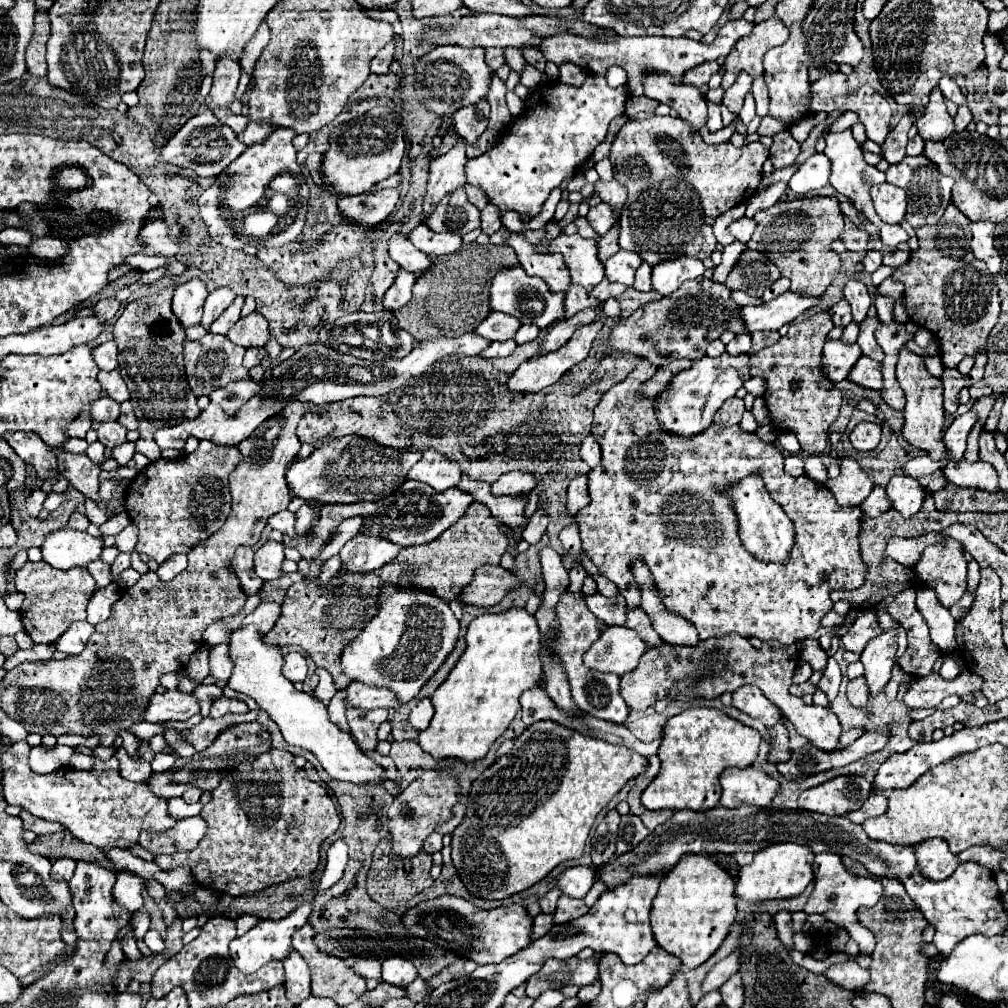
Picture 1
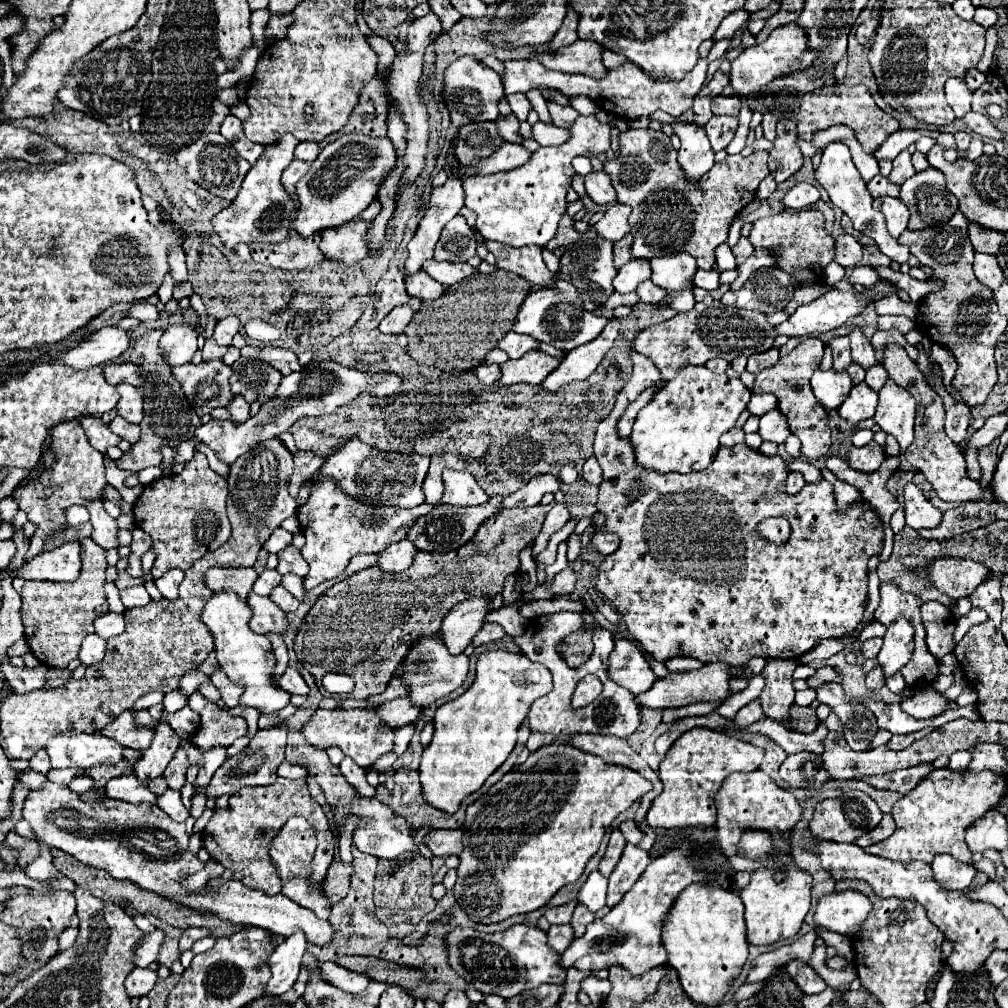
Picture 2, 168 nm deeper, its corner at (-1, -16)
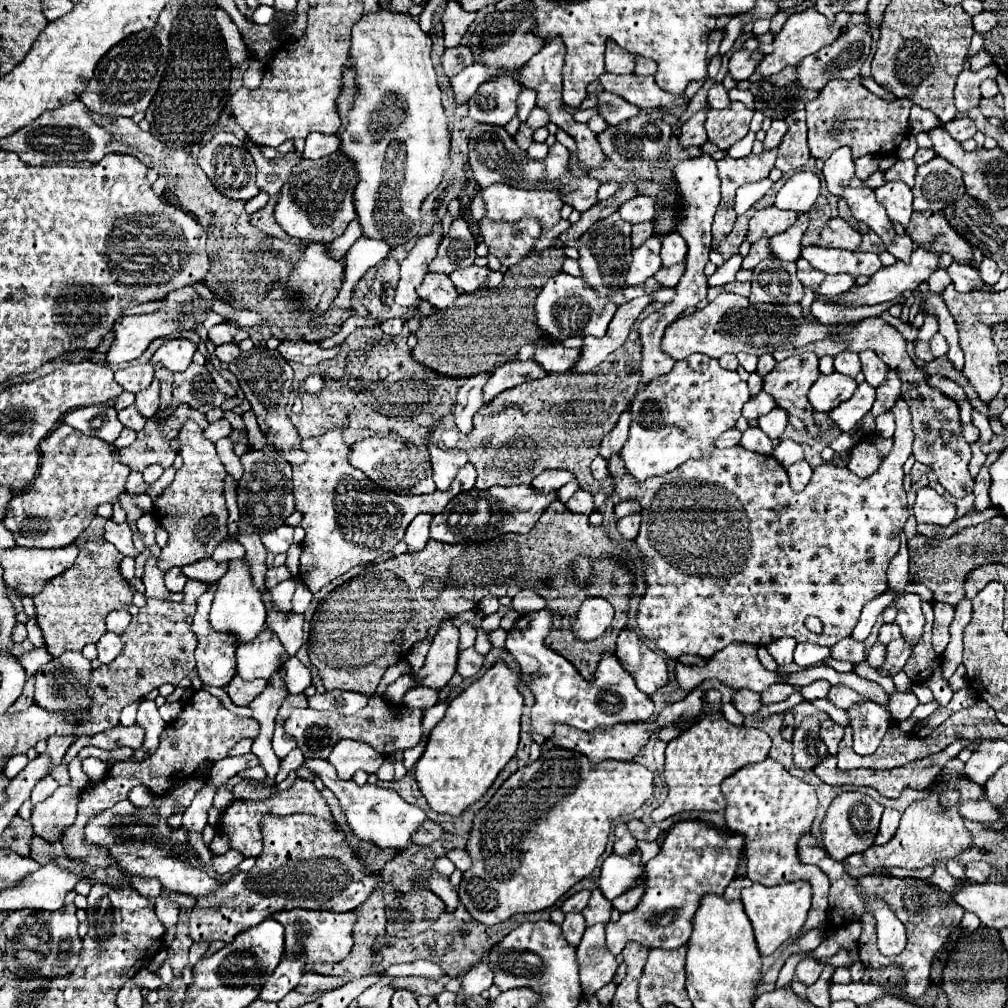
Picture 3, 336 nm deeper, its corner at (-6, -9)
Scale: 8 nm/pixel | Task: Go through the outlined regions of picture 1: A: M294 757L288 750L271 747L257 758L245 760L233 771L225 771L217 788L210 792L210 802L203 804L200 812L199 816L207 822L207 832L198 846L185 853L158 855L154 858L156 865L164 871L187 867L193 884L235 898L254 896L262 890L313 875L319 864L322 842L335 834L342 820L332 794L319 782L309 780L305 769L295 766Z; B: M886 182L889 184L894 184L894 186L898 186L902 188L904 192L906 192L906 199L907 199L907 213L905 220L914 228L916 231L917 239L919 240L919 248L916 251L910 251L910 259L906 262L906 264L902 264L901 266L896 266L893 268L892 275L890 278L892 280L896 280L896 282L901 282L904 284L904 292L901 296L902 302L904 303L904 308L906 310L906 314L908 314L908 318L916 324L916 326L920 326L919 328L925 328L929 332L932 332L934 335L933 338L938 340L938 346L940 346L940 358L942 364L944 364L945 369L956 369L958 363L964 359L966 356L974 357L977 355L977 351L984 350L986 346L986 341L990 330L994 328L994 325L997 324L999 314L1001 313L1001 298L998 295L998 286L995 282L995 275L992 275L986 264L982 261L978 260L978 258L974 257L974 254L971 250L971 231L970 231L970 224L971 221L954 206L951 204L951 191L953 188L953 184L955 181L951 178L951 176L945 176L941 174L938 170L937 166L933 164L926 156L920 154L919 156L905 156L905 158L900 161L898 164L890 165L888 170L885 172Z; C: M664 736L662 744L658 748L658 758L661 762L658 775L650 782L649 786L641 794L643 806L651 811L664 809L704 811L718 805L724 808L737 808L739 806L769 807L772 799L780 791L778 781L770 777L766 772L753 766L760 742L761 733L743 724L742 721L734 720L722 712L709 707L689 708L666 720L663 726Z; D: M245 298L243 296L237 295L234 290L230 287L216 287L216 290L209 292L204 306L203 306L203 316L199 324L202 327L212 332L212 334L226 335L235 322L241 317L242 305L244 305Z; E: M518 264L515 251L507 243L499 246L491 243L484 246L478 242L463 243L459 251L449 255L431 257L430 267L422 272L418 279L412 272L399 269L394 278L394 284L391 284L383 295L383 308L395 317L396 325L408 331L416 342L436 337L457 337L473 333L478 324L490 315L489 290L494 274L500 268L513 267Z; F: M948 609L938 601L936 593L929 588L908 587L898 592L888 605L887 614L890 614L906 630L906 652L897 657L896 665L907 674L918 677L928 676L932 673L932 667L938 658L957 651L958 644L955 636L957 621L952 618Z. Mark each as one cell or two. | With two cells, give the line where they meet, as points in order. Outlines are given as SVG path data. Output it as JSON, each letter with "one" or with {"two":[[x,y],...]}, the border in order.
{"A":"one","B":{"two":[[950,203],[936,223],[915,229]]},"C":{"two":[[752,766],[748,765],[741,768],[728,767],[719,776],[719,804]]},"D":{"two":[[236,294],[232,301],[211,323],[209,329]]},"E":{"two":[[417,279],[411,287],[409,301],[390,312]]},"F":{"two":[[917,589],[915,605],[928,626],[931,641],[943,654]]}}

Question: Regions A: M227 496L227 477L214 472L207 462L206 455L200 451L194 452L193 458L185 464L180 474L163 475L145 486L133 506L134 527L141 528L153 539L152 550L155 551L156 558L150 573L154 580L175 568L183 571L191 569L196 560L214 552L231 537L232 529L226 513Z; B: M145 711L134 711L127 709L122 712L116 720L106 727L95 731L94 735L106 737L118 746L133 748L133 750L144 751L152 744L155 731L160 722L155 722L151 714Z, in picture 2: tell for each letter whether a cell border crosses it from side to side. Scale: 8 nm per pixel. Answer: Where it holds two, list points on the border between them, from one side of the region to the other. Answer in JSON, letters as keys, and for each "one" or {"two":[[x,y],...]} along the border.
{"A":"one","B":{"two":[[137,712],[134,715],[134,723],[138,726],[150,727],[154,731]]}}

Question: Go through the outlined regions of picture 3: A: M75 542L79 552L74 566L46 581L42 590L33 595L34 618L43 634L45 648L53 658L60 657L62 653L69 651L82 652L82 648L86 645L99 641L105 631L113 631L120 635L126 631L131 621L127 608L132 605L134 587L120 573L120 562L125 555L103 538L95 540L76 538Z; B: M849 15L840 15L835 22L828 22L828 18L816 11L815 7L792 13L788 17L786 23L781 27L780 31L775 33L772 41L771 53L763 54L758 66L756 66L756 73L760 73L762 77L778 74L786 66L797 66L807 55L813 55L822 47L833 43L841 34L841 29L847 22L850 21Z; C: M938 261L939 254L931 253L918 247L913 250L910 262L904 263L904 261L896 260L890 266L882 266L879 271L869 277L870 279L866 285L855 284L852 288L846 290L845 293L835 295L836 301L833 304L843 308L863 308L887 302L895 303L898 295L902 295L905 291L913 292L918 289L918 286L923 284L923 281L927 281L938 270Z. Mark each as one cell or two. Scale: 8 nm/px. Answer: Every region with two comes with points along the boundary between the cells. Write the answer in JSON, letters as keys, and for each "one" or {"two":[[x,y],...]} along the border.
{"A":{"two":[[126,610],[112,610],[104,618],[107,630]]},"B":"one","C":"one"}

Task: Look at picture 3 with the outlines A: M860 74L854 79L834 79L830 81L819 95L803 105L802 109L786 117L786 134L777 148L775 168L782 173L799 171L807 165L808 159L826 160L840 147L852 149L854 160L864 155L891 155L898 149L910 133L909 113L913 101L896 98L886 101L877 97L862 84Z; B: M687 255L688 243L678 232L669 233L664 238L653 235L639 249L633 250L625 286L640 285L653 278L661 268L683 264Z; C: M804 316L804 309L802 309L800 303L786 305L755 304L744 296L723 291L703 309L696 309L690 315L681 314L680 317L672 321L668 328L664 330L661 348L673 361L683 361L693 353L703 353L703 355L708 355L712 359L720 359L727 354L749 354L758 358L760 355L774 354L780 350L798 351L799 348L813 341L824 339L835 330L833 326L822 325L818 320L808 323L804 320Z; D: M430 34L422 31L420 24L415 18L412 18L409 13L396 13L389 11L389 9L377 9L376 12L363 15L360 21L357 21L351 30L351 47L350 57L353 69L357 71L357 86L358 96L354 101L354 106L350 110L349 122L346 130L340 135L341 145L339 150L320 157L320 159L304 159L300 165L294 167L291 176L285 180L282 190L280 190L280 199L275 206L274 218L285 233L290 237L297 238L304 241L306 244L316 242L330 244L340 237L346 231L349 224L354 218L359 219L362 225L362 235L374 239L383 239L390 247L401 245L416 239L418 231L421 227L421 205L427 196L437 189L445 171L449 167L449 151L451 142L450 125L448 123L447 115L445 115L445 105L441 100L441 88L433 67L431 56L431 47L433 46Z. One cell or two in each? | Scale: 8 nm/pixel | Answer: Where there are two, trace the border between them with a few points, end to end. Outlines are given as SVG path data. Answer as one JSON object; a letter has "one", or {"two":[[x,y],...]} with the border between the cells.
{"A":{"two":[[803,107],[806,123],[806,144],[811,156]]},"B":{"two":[[661,238],[659,256],[663,267]]},"C":"one","D":{"two":[[339,150],[354,162],[358,173],[358,180],[353,193],[357,217]]}}

